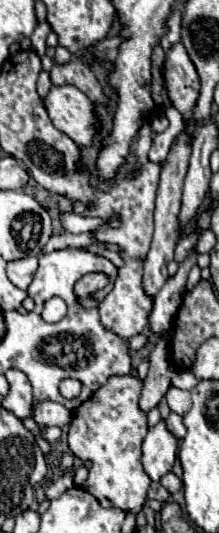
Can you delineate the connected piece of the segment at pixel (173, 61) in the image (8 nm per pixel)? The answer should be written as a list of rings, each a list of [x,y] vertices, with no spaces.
[[[175,43],[163,63],[163,85],[173,107],[183,115],[185,127],[193,121],[193,109],[199,99],[199,75],[183,43]]]

